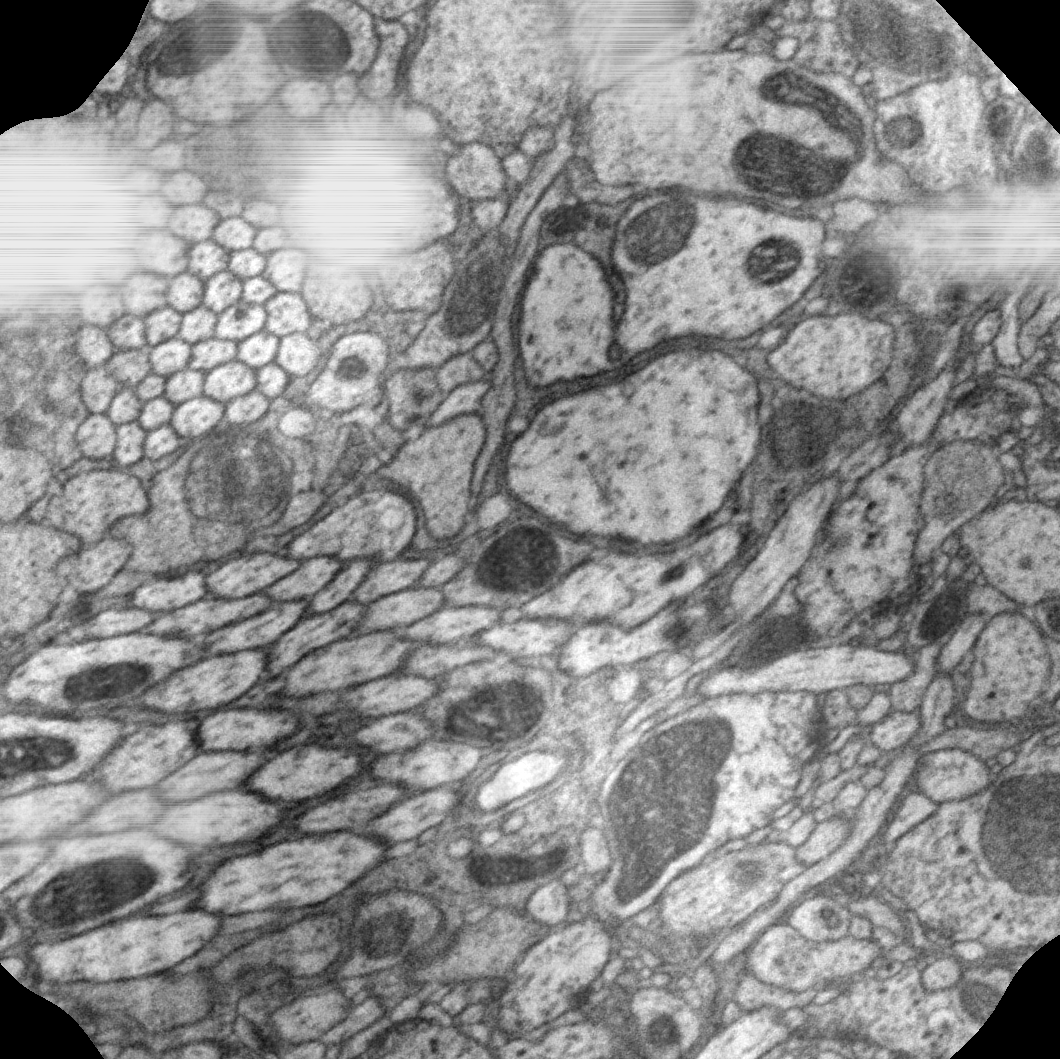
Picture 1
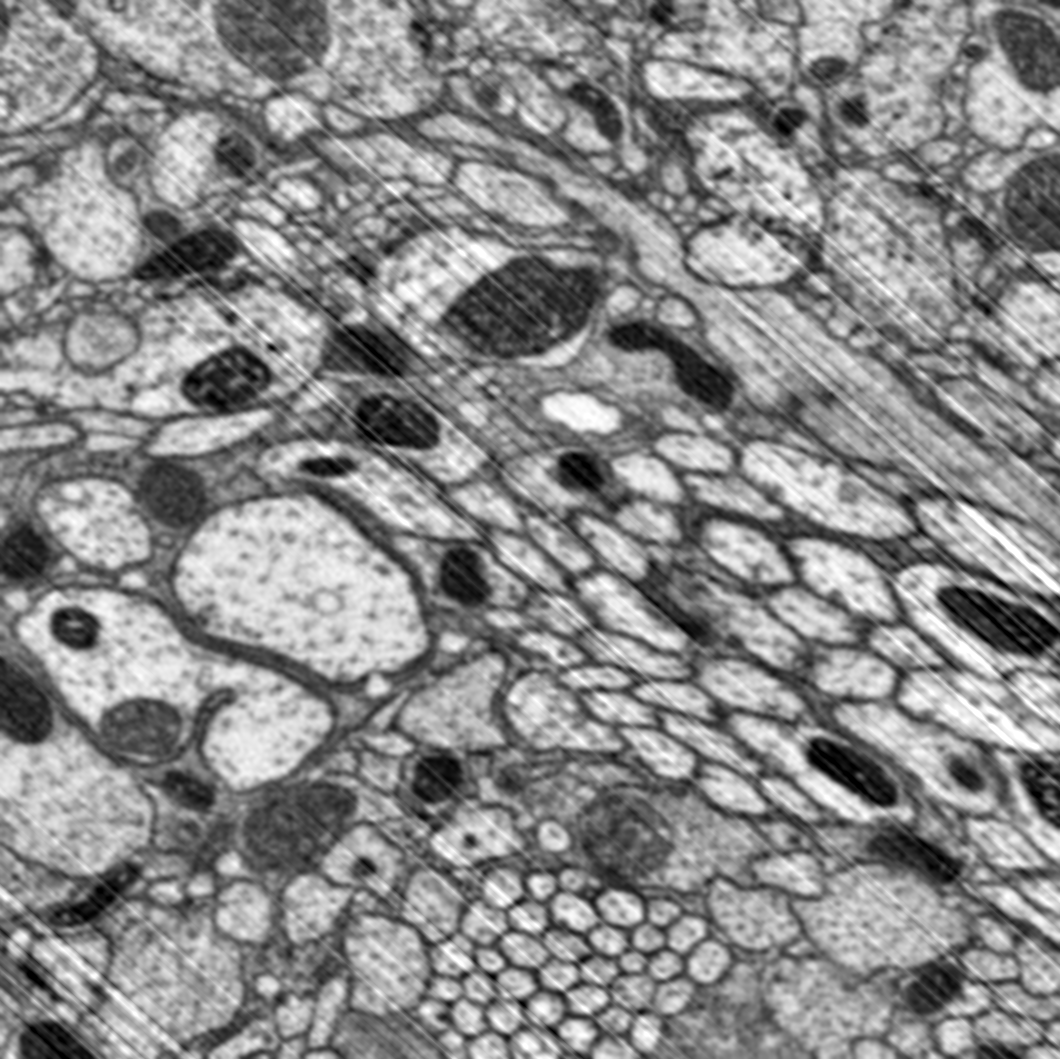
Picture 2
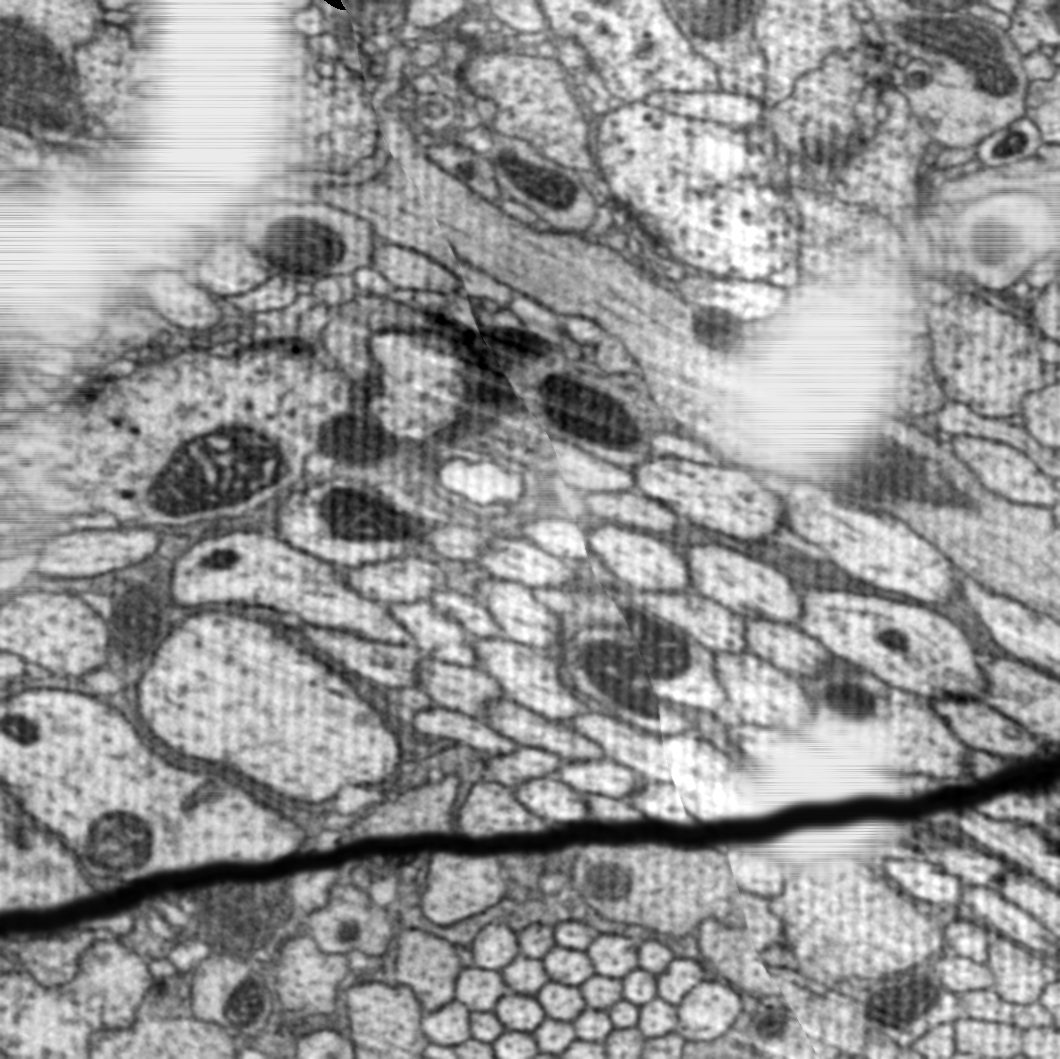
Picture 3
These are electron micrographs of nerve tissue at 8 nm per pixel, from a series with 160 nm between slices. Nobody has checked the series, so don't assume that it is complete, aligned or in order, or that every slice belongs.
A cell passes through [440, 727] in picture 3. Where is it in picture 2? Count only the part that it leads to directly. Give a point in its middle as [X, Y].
[556, 650]

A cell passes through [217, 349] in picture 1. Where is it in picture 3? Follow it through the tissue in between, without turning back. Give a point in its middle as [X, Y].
[562, 1003]

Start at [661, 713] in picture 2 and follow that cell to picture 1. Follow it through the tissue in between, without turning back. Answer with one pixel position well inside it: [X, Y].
[207, 614]

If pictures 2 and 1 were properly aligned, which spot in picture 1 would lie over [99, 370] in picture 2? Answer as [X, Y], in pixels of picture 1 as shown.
[937, 460]

